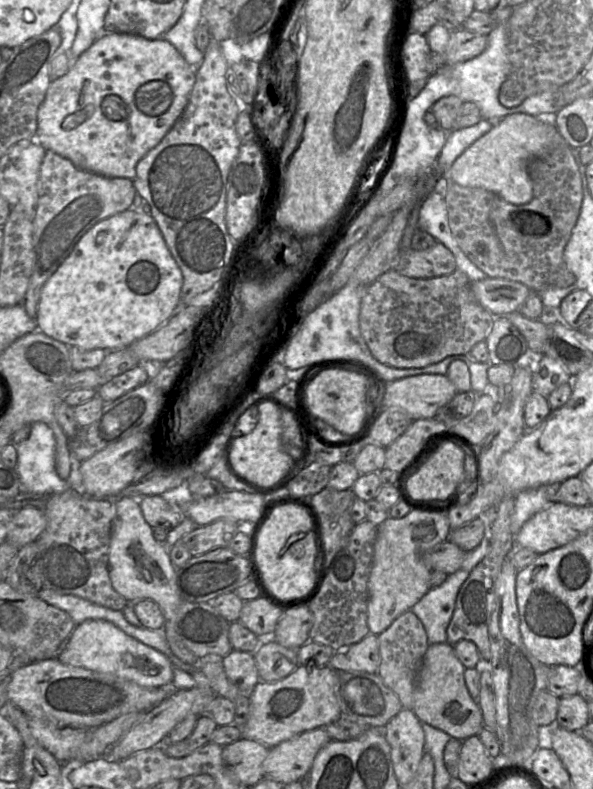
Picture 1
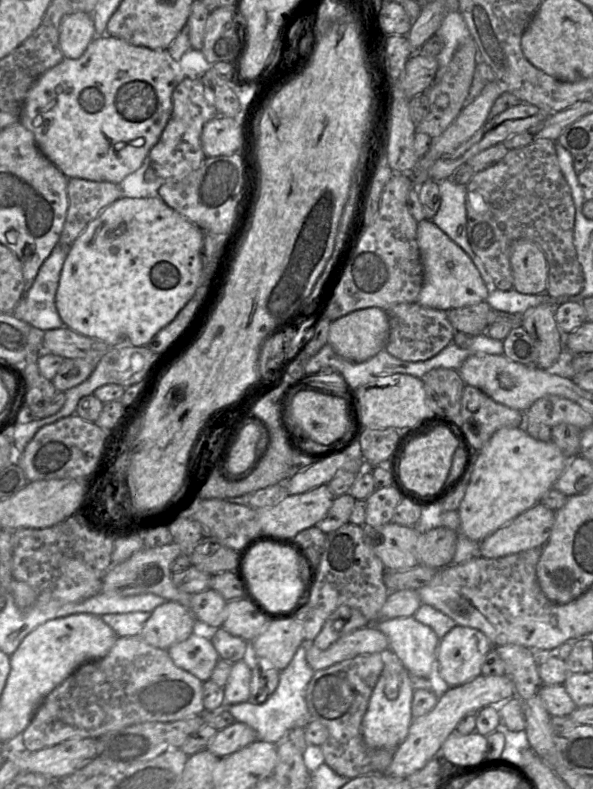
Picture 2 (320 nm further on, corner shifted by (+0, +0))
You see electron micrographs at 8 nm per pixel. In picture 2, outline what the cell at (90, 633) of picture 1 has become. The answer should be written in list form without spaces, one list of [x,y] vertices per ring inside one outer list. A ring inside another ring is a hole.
[[[203,630],[195,631],[186,640],[171,645],[167,652],[177,667],[193,674],[202,682],[210,679],[220,658]]]

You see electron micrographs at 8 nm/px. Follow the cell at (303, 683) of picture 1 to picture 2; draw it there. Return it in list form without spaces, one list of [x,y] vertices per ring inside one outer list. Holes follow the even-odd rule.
[[[242,722],[219,730],[211,740],[207,750],[219,758],[231,755],[258,740],[256,731]]]

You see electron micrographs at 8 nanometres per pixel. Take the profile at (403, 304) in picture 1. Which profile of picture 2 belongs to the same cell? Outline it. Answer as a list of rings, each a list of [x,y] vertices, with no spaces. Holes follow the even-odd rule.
[[[414,302],[399,303],[385,311],[389,321],[389,336],[384,349],[400,360],[427,360],[453,342],[455,329],[444,310],[426,308]]]

